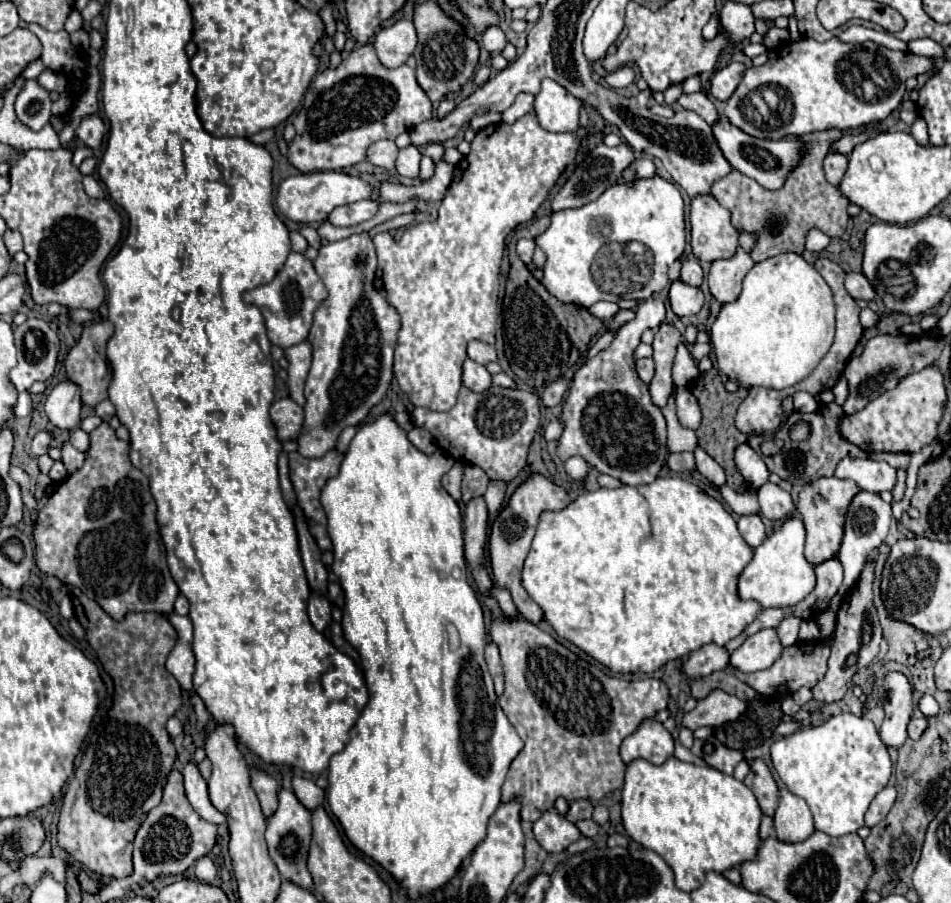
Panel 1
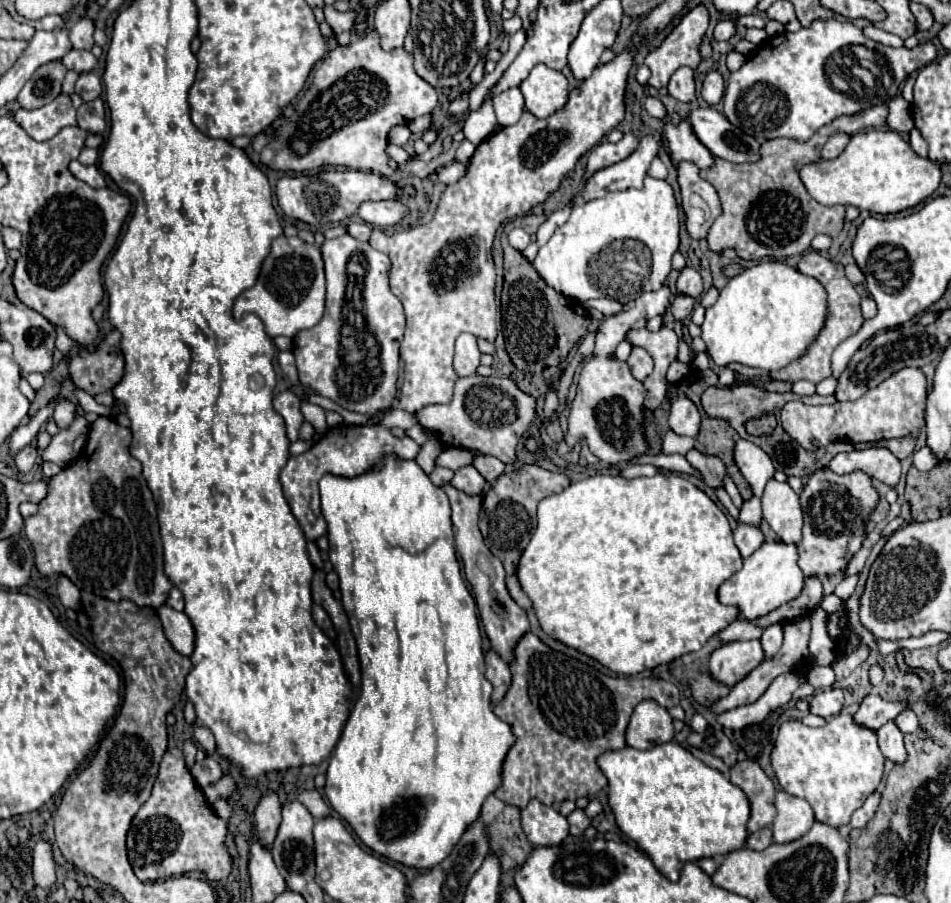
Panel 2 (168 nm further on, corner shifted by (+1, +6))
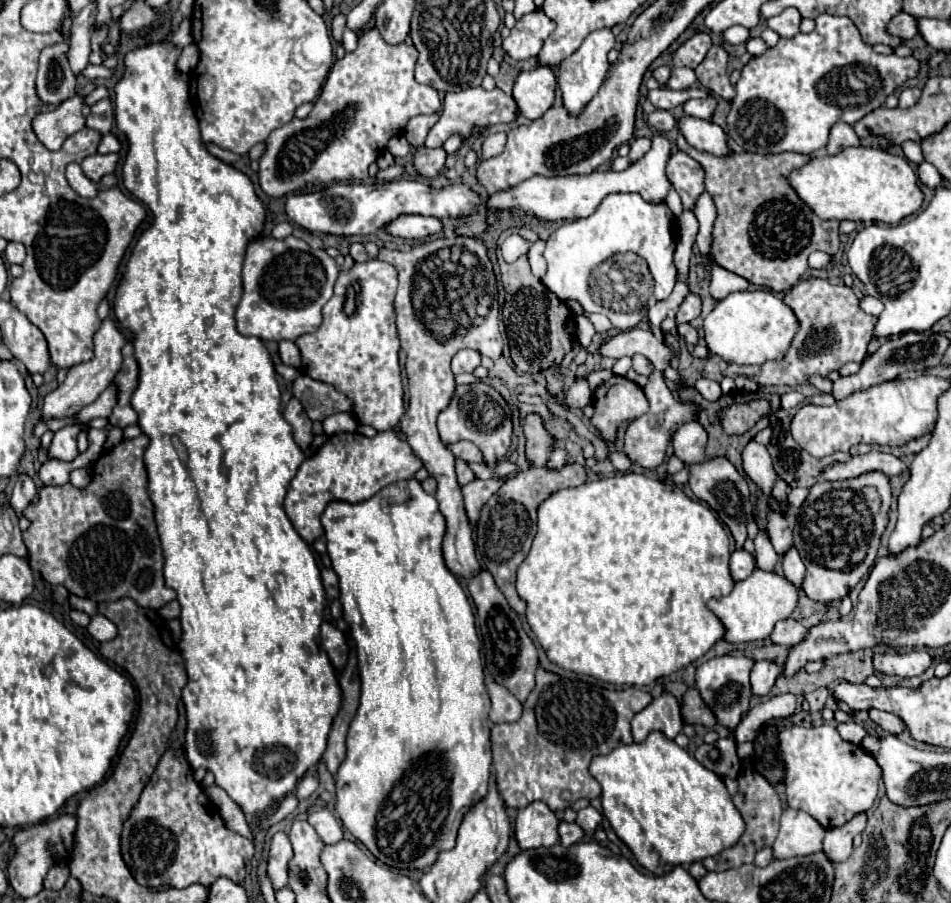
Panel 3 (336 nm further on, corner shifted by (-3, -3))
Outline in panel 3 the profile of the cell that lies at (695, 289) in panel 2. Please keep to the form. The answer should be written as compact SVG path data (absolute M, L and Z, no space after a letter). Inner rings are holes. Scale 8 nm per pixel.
M688 293L676 313L676 323L690 323L700 315L700 311L702 311L702 297L696 293Z

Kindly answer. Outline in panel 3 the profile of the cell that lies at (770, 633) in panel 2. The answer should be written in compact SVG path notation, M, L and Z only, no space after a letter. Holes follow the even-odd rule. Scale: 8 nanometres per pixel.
M770 659L756 661L752 667L752 673L750 673L752 691L756 695L766 695L772 689L772 685L776 683L780 671L782 671L782 667L778 665L778 661L770 661Z

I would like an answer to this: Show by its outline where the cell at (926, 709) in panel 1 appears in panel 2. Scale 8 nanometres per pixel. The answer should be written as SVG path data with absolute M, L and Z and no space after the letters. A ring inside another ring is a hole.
M870 694L870 696L864 698L864 702L852 714L852 718L860 726L866 726L870 730L878 730L888 720L896 718L904 708L908 708L908 704L904 704L904 702L886 702L880 696L872 696Z

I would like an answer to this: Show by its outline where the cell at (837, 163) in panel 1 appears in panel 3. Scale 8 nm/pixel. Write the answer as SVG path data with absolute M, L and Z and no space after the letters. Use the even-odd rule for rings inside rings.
M836 123L830 131L830 141L826 145L826 151L828 151L828 155L836 155L846 147L858 147L858 145L860 145L860 139L856 137L852 125Z

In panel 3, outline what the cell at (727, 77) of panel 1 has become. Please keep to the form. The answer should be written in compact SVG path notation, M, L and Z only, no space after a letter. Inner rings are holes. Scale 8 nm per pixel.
M708 95L706 99L690 99L684 103L684 113L700 119L710 119L712 113L716 111L718 101L714 95Z

